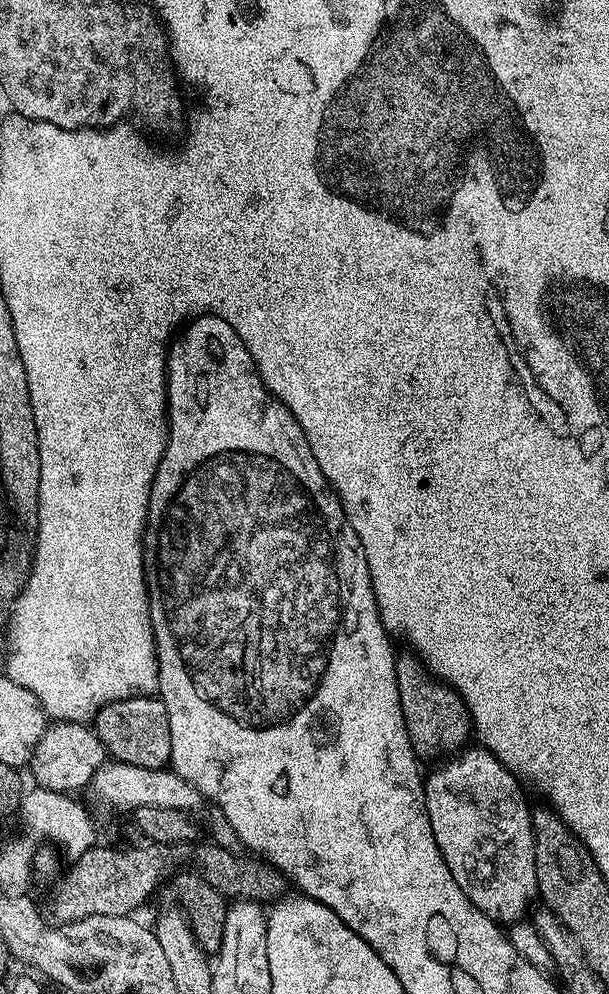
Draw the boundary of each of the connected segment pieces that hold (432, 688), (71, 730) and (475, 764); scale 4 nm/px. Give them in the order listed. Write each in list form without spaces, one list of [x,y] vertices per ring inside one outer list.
[[[397,655],[396,677],[398,678],[398,698],[402,702],[402,718],[406,722],[412,748],[417,757],[424,762],[451,757],[459,753],[473,735],[472,722],[468,719],[468,708],[464,705],[464,699],[449,684],[436,679],[428,671],[419,656],[407,655]]]
[[[53,723],[44,729],[44,737],[32,752],[30,769],[35,783],[51,792],[76,794],[79,788],[87,789],[94,774],[106,762],[102,742],[88,724]]]
[[[479,746],[465,747],[459,754],[445,759],[436,767],[440,766],[432,773],[427,773],[424,801],[428,807],[434,842],[438,842],[438,850],[446,866],[450,866],[454,882],[458,882],[462,894],[466,894],[466,898],[470,898],[470,902],[474,902],[478,910],[489,913],[501,925],[511,926],[523,921],[528,900],[535,901],[538,893],[534,862],[536,832],[532,828],[532,811],[530,803],[524,797],[525,789],[521,781],[506,766],[502,766],[502,762],[494,758],[494,754]]]

